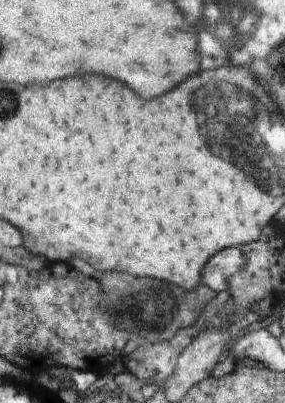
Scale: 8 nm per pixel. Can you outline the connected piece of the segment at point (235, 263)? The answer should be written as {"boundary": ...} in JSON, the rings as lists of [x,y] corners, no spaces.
{"boundary":[[[240,247],[226,248],[226,252],[220,252],[206,264],[202,270],[201,282],[208,285],[216,294],[228,287],[230,275],[236,274],[238,270],[245,267],[248,261],[245,260],[244,253]]]}

